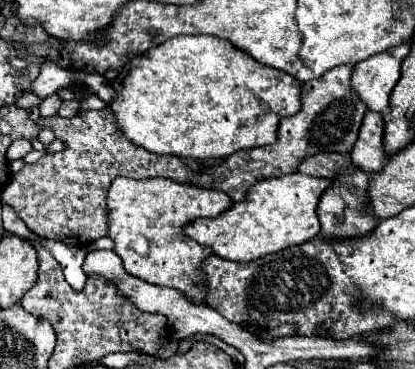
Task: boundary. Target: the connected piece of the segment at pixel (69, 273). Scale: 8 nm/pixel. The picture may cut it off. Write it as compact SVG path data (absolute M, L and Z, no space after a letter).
M42 238L42 242L52 252L52 256L60 262L64 276L66 276L66 282L74 290L82 290L84 282L86 282L86 274L82 272L82 262L84 262L88 250L86 248L74 248L74 246L60 244L60 242L46 240L46 238Z

